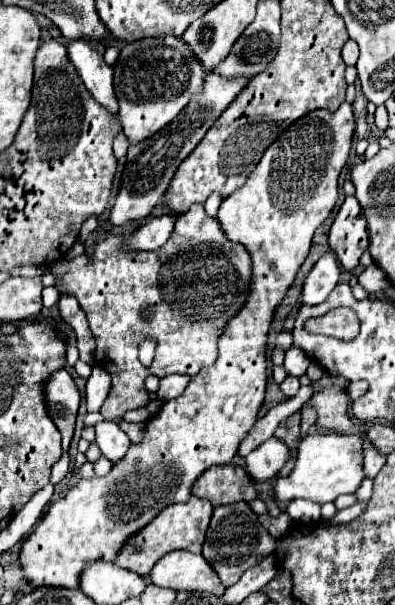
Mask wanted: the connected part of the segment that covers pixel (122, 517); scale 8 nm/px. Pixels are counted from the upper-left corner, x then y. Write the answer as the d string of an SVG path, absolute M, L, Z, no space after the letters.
M342 103L342 107L334 113L326 109L312 111L292 123L274 145L270 145L250 173L246 185L238 189L234 195L222 201L218 211L218 223L224 235L246 247L252 257L252 283L250 295L244 307L228 321L224 333L218 341L218 359L214 365L202 369L198 375L190 377L188 387L176 399L164 401L156 417L148 419L144 441L132 445L128 455L114 463L108 475L82 479L74 485L62 499L54 501L48 507L48 513L40 519L36 529L28 535L20 549L20 565L24 579L36 587L66 587L78 589L80 575L92 561L116 561L116 555L124 547L124 543L136 535L142 527L146 527L164 507L172 503L186 503L192 493L194 481L212 465L232 463L242 439L254 427L258 419L258 411L264 403L264 391L268 381L268 363L266 363L266 347L268 347L268 331L274 319L276 307L282 303L286 291L292 287L294 277L308 257L310 243L314 231L328 219L336 201L338 201L338 175L348 161L352 135L356 123L352 115L352 105Z

